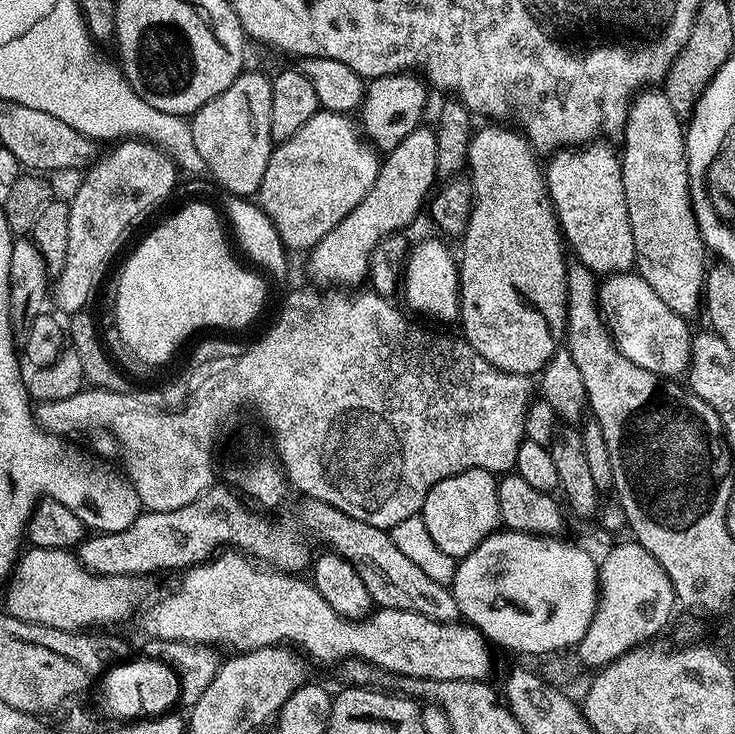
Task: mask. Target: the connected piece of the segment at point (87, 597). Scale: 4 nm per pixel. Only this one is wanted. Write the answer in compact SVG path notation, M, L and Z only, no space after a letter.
M29 547L16 561L12 575L6 581L8 593L4 596L3 607L14 618L31 624L45 624L58 630L76 632L88 630L91 624L116 624L127 616L135 617L140 604L141 581L135 576L99 576L80 563L69 549L46 550Z

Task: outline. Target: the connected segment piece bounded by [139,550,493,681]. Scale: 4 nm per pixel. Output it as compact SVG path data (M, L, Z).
M221 551L211 560L192 565L181 576L184 577L165 596L158 597L148 609L143 609L144 617L142 612L139 620L145 637L232 648L228 650L236 654L259 648L291 646L302 650L309 661L317 660L320 664L336 666L345 658L355 658L365 660L381 673L392 672L393 677L409 676L419 680L487 681L492 672L493 649L478 628L464 622L443 624L422 614L382 607L377 607L362 620L347 620L337 614L322 594L318 594L315 584L299 575L265 566L242 552Z

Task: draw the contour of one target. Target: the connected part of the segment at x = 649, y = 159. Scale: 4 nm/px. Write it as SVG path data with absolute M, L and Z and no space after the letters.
M641 90L632 99L628 108L626 126L622 133L624 152L619 153L622 170L622 190L626 194L626 210L630 214L630 226L634 234L634 250L636 251L635 271L646 282L670 310L679 316L692 318L702 308L704 295L704 277L706 275L706 249L704 240L694 218L692 199L690 198L690 182L688 181L688 159L684 134L686 128L674 110L670 98L663 90Z

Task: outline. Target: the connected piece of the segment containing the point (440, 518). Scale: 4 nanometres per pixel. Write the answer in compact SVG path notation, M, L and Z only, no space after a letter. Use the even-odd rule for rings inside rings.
M481 468L462 470L450 478L442 478L438 486L426 494L426 502L422 515L426 522L426 530L430 530L430 538L450 554L457 562L469 556L487 536L501 527L498 510L497 477Z

